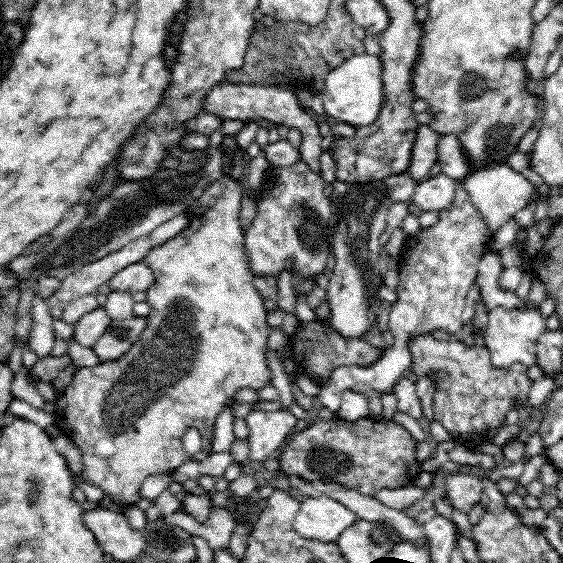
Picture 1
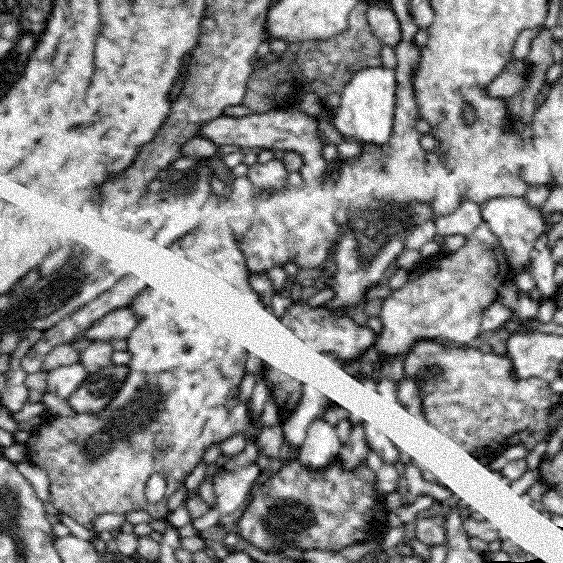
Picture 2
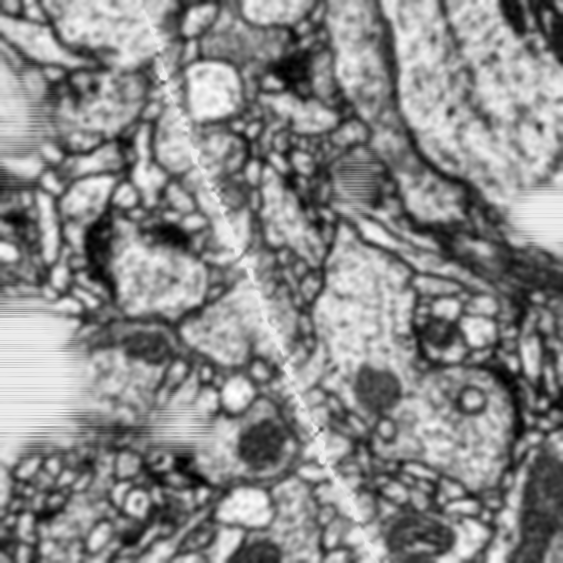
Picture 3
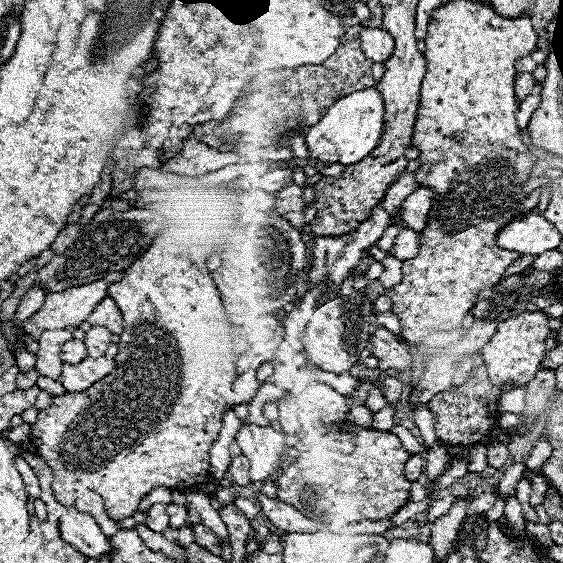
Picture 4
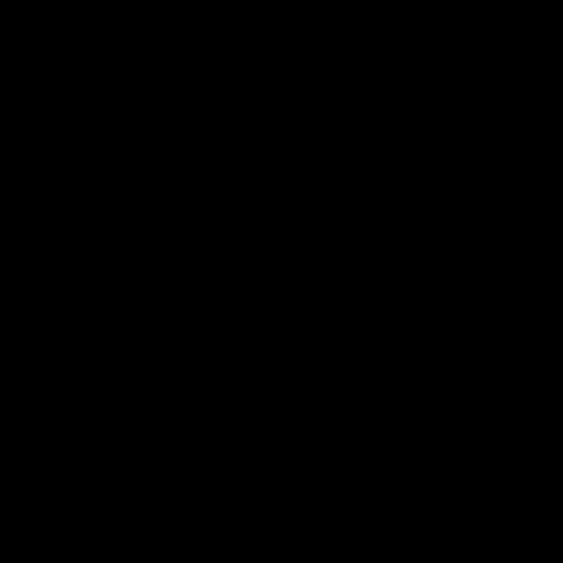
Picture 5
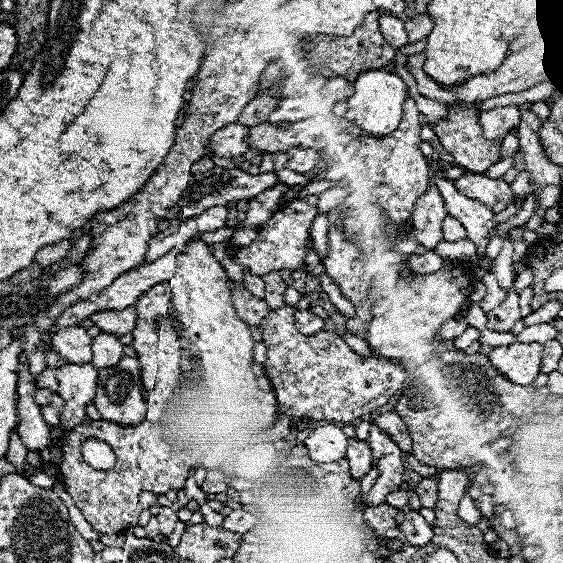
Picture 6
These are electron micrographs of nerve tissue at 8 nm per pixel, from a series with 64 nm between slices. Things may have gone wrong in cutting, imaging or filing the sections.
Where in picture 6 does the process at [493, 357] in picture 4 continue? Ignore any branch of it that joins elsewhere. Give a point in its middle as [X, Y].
[521, 362]

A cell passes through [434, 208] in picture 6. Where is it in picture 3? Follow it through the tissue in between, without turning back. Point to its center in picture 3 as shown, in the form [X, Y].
[149, 179]

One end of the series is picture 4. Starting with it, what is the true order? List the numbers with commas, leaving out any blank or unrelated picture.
4, 1, 2, 3, 6

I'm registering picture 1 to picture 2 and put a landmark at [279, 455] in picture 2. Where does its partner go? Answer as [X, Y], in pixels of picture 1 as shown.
[316, 413]

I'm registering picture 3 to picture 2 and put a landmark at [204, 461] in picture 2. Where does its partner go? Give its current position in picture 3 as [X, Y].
[339, 401]

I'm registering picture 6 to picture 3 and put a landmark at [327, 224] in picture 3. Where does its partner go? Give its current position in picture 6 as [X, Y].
[225, 240]

